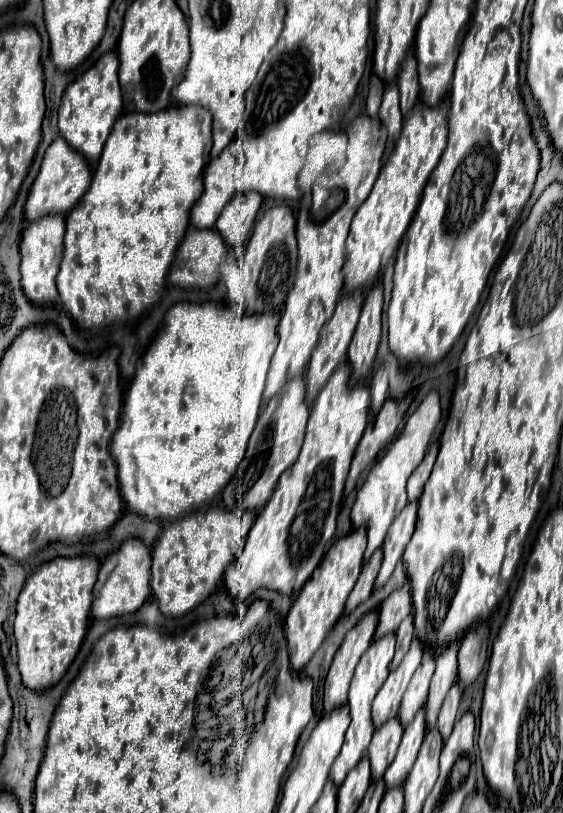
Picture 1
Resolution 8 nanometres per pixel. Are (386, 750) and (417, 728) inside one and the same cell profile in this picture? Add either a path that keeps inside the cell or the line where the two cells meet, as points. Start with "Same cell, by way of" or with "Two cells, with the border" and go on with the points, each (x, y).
Two cells, with the border (384, 779), (384, 775), (387, 771), (387, 768), (389, 768), (389, 766), (393, 763), (393, 760), (397, 755), (404, 734), (404, 727)

